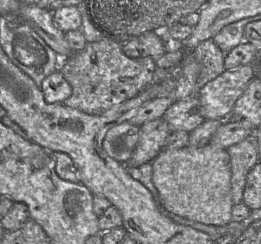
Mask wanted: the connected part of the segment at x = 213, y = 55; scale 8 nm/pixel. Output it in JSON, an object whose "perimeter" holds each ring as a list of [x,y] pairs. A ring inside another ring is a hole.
{"perimeter":[[[213,38],[199,43],[193,50],[193,55],[201,66],[197,80],[198,89],[201,89],[209,81],[225,71],[224,57],[226,54],[220,50]]]}

